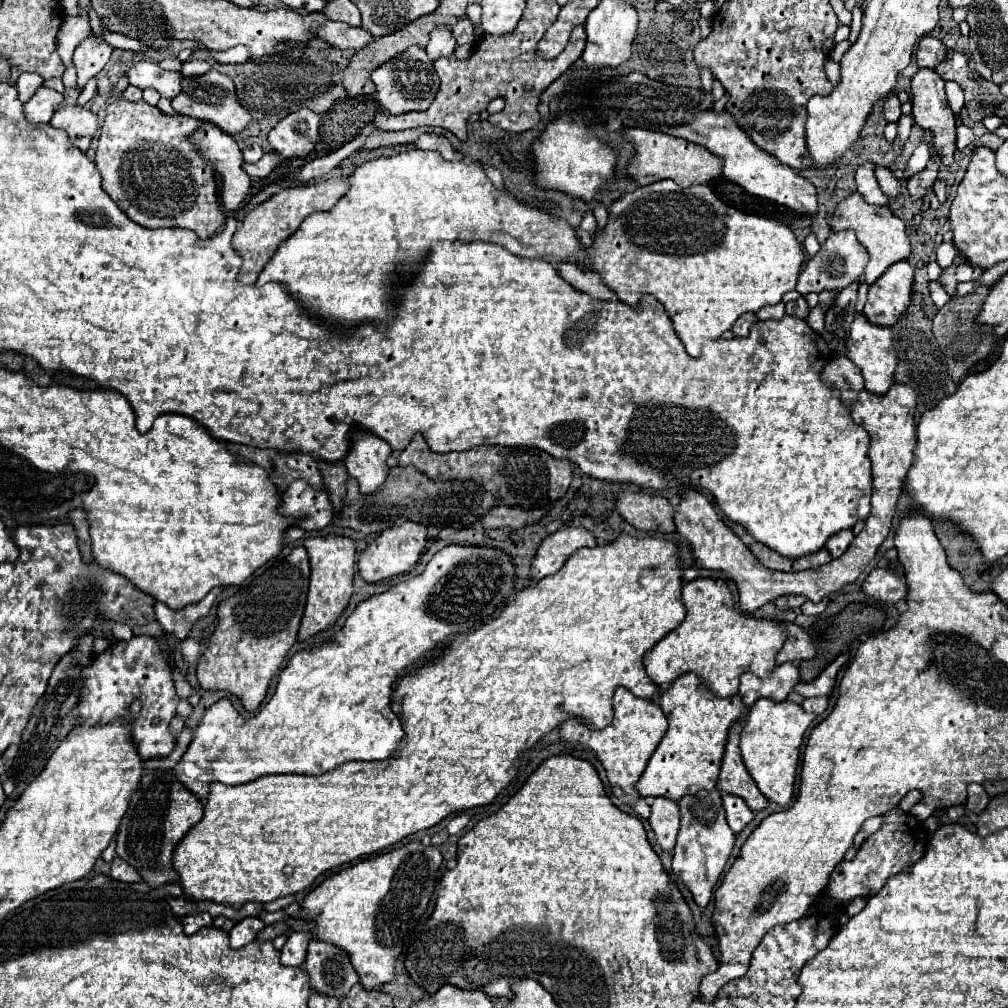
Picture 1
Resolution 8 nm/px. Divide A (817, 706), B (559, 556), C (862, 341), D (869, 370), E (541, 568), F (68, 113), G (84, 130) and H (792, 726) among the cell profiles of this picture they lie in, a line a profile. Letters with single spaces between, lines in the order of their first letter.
A
B E
C D
F G
H

